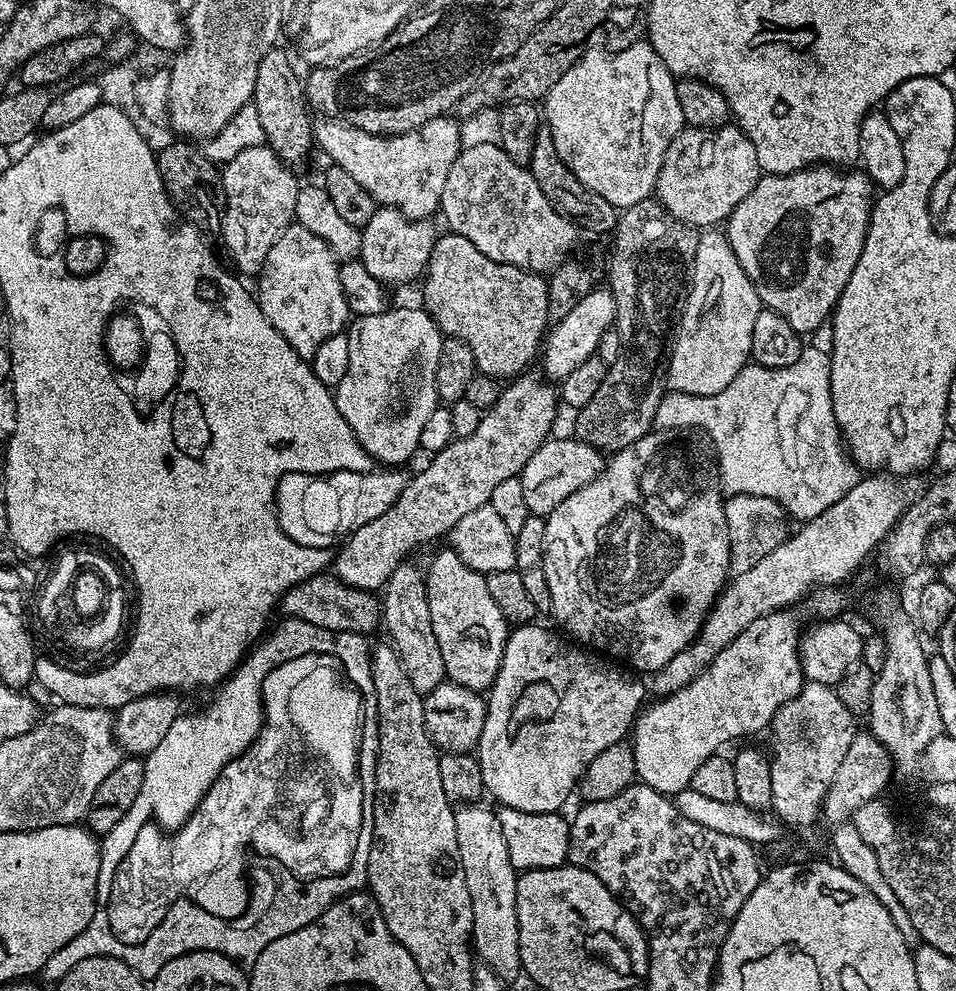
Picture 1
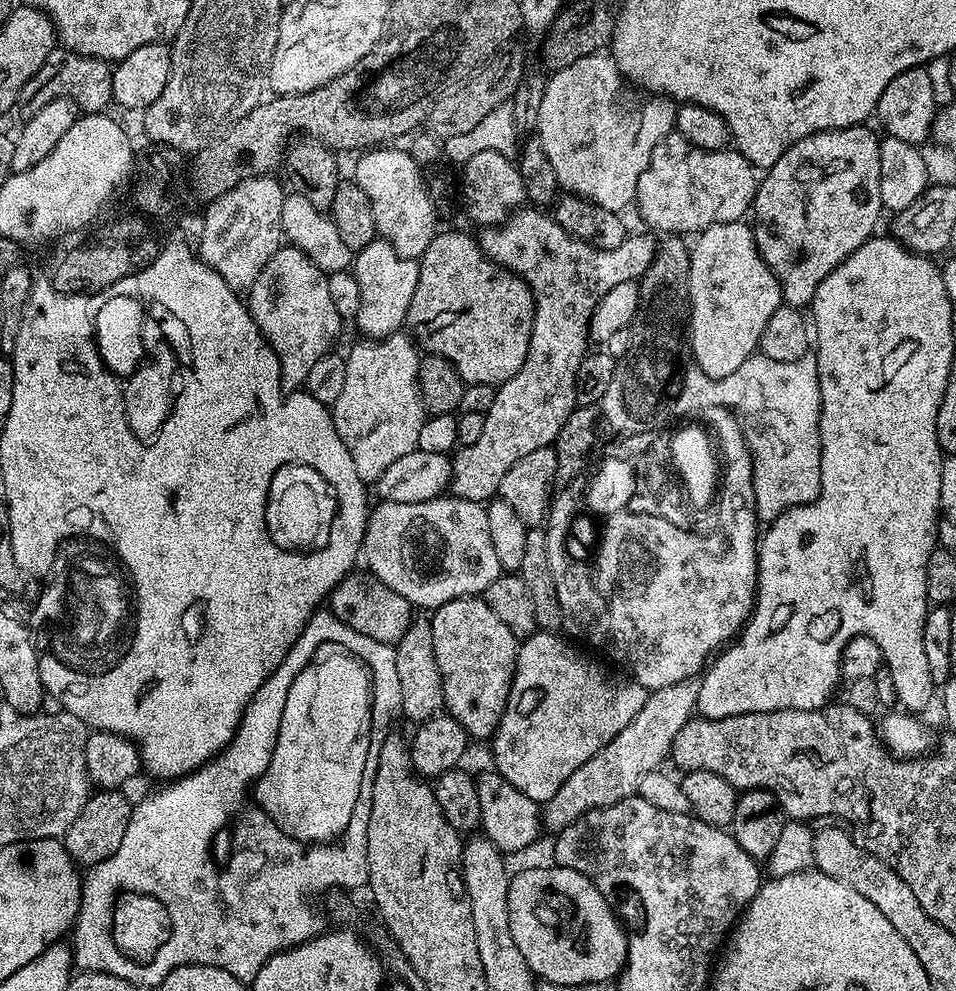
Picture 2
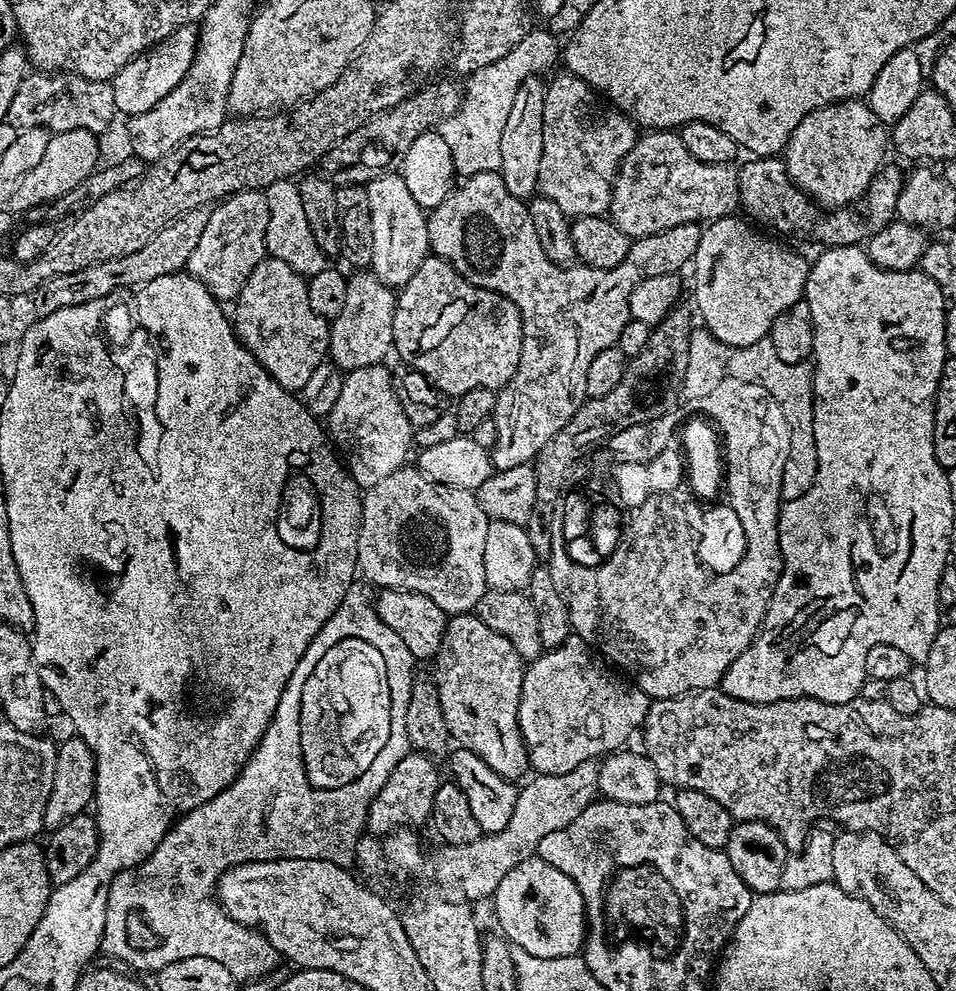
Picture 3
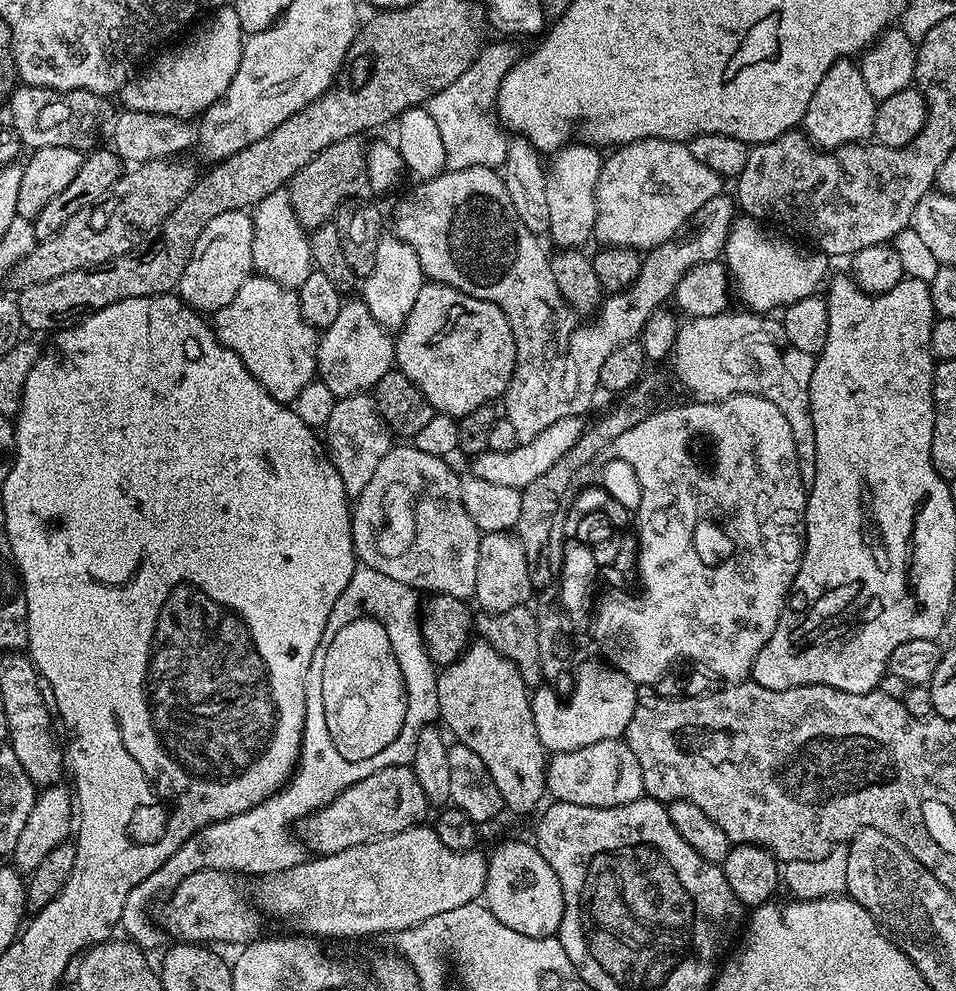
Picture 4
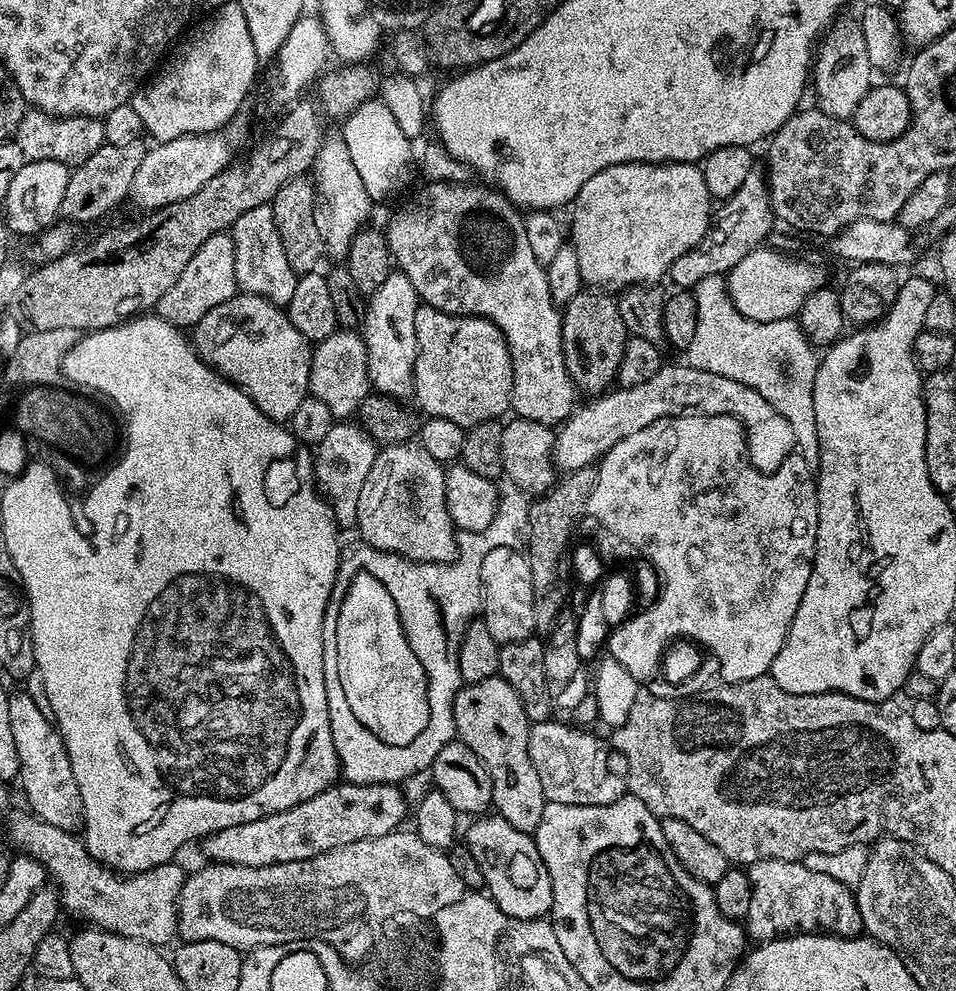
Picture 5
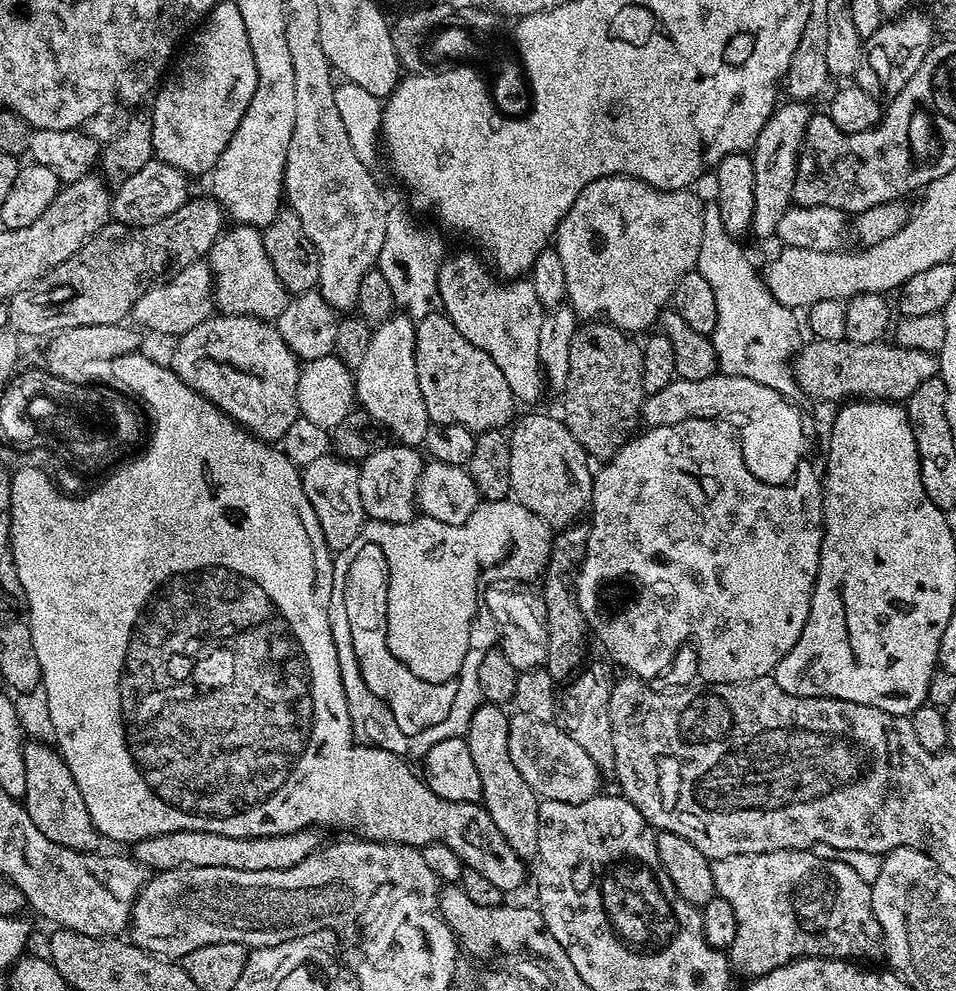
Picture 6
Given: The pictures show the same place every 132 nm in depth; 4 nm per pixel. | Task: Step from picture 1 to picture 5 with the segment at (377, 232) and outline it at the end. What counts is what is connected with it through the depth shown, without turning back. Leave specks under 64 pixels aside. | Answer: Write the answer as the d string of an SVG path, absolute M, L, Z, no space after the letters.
M337 330L330 338L319 341L312 349L312 365L310 366L311 395L322 398L326 406L330 406L333 417L348 418L359 413L360 403L370 395L368 379L368 355L363 335L356 330Z

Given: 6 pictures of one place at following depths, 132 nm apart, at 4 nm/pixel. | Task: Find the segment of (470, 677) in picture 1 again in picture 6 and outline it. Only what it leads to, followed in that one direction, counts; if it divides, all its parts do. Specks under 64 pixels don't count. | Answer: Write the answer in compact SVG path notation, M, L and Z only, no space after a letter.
M480 703L474 710L470 718L470 726L466 733L466 739L470 746L470 755L474 758L474 767L478 770L478 778L482 778L482 807L490 814L494 826L498 826L502 838L510 842L514 854L518 854L525 862L536 860L538 850L538 806L540 800L526 786L526 781L522 779L522 774L518 774L518 769L514 767L514 762L510 759L510 742L508 741L508 717L509 713L499 704Z

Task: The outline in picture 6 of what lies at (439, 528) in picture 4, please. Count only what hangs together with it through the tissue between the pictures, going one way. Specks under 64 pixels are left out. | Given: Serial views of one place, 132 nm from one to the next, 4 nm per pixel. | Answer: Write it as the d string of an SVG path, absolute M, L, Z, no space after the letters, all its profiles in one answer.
M395 442L385 443L383 448L359 461L358 494L362 494L365 517L391 524L405 524L413 519L418 512L416 487L425 463L425 457L415 447Z

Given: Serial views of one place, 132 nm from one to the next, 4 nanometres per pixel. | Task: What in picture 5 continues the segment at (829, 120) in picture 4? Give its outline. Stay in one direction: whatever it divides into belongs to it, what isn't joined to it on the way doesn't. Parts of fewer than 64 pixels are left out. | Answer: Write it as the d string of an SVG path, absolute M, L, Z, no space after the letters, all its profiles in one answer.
M837 18L828 25L818 41L814 52L814 67L810 73L810 84L816 87L815 107L839 120L848 120L858 102L866 98L874 83L874 69L870 54L866 51L866 37L862 34L859 19Z

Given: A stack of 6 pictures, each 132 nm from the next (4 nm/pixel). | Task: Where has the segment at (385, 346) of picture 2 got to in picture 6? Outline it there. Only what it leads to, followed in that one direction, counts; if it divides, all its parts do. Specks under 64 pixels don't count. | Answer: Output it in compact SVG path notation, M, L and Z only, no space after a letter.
M329 454L310 462L310 466L302 469L300 477L302 478L302 490L306 490L306 498L310 498L310 506L314 506L314 514L318 514L318 522L322 528L322 538L326 540L326 546L338 554L358 538L358 534L364 528L366 517L364 507L362 506L362 494L358 494L358 474L359 467L351 460L344 460L335 454Z

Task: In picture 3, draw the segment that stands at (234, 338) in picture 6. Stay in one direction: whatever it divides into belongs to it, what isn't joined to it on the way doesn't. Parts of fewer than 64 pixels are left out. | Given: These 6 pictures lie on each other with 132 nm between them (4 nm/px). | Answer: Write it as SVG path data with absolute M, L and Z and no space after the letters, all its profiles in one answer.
M265 258L242 286L230 308L232 330L254 354L258 363L289 392L299 393L310 374L325 363L328 356L329 321L310 310L308 281L286 266L286 262Z

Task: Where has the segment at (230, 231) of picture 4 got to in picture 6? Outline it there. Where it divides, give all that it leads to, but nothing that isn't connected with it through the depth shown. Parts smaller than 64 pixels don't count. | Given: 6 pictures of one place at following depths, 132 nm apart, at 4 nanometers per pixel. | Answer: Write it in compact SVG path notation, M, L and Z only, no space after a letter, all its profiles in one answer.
M195 260L190 266L171 273L163 282L147 288L132 308L131 319L141 329L149 328L160 336L187 337L194 326L208 319L214 312L214 285L212 267L204 260Z

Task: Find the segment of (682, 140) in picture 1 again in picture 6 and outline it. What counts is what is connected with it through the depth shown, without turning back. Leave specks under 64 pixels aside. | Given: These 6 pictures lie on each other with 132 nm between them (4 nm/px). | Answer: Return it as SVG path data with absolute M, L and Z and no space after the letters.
M607 176L598 178L574 198L574 206L570 206L568 213L562 218L562 222L556 228L554 237L554 247L558 258L562 258L562 267L566 273L566 290L568 291L566 300L571 304L580 318L603 318L607 323L616 328L621 328L623 332L637 334L636 332L647 333L648 327L655 325L660 319L661 312L669 307L672 299L672 291L682 278L682 274L693 271L698 262L698 250L702 246L702 226L704 225L704 204L695 196L695 191L683 188L682 190L658 190L646 182L642 182L633 176Z

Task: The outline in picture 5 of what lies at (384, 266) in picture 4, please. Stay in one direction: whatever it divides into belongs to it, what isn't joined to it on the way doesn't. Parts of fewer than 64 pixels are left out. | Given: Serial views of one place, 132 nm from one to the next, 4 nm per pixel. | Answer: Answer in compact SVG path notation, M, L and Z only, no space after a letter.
M393 270L386 282L382 282L382 286L378 286L378 290L367 297L366 303L362 335L368 355L368 379L371 387L379 395L392 396L401 402L407 401L414 392L412 379L418 346L418 338L414 334L414 314L422 303L420 295L414 286L410 286L410 278L406 278L404 272Z

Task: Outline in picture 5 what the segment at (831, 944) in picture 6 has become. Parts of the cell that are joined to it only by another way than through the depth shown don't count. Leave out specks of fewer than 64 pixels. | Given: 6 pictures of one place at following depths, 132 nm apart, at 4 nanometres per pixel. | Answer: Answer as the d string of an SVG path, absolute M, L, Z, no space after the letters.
M763 860L747 869L750 878L750 914L746 932L753 941L779 940L781 936L827 934L858 936L864 932L856 897L847 884L818 874L798 860Z

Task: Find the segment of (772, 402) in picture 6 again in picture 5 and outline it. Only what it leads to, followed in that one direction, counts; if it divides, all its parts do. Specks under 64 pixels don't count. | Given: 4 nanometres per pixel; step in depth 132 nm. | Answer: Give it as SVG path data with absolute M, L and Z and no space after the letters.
M687 362L665 363L654 378L641 382L639 386L617 387L584 403L559 425L556 432L554 464L564 474L595 465L601 456L618 446L622 438L638 434L638 430L650 426L650 422L675 416L734 417L744 427L749 462L765 474L776 472L786 457L793 455L796 447L790 422L772 409L770 402L766 402L758 390L742 386L742 382L734 382L734 378L722 378L722 374L698 370Z

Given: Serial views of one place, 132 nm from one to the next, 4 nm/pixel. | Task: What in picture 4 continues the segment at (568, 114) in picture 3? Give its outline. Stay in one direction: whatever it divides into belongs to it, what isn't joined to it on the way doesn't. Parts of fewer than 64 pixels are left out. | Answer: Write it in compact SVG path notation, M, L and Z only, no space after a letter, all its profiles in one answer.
M573 142L567 148L561 148L551 160L546 168L546 198L550 213L547 235L552 236L557 249L579 249L584 246L580 244L593 239L596 230L596 183L602 163L602 152L599 147L591 144Z

